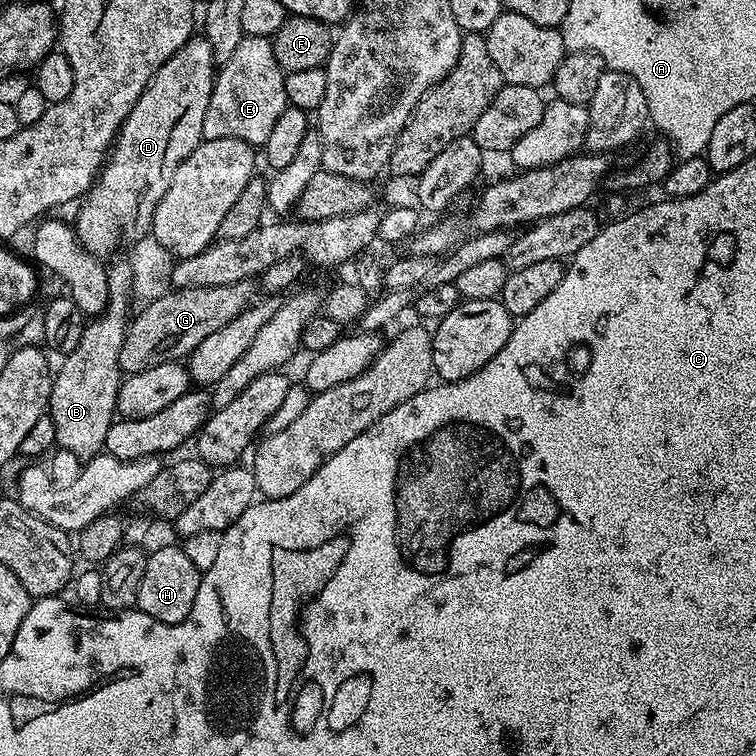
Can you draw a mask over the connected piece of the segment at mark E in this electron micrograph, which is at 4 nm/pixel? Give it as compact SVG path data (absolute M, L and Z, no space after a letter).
M241 35L240 39L236 41L234 47L229 52L232 53L229 54L228 61L221 68L219 65L212 82L210 102L206 106L206 114L202 122L203 139L238 138L247 144L262 146L266 138L269 137L274 122L289 107L286 90L284 89L286 73L284 69L278 66L278 62L274 58L272 41L267 36Z

